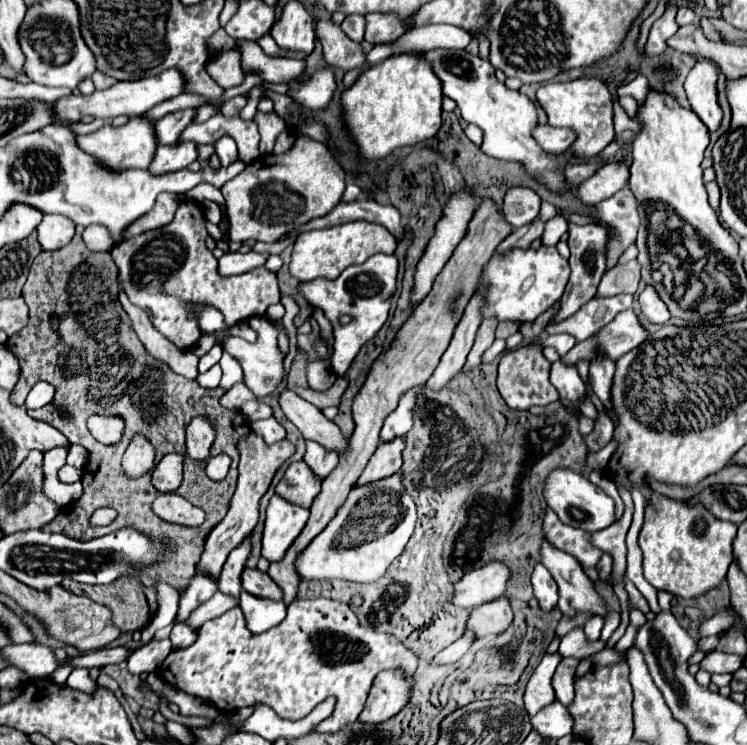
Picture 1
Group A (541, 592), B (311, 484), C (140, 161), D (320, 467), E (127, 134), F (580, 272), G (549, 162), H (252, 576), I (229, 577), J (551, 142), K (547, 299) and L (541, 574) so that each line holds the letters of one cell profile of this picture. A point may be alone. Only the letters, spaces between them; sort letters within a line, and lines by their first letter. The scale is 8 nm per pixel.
A L
B
C E
D
F
G
H
I
J
K

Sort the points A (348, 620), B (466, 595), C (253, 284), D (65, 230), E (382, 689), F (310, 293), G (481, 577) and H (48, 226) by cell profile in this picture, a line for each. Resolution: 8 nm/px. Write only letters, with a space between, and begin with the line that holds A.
A
B G
C
D H
E
F

